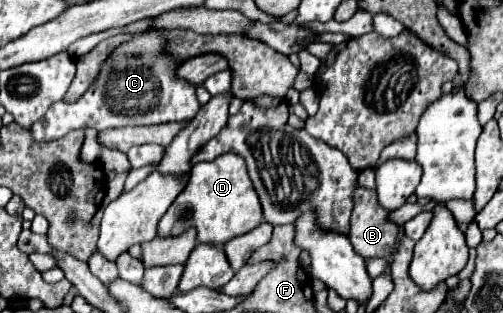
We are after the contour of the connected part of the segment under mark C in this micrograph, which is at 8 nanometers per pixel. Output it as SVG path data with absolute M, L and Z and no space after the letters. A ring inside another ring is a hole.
M150 29L150 33L120 45L102 65L102 71L94 81L94 85L76 103L58 101L48 109L48 115L44 115L40 121L32 125L34 139L54 141L74 129L86 129L86 127L104 131L104 129L128 127L128 125L190 121L200 109L200 103L196 99L196 89L190 83L174 77L178 63L160 55L160 49L164 45L160 33L164 31ZM136 121L150 121L150 123L136 123Z

